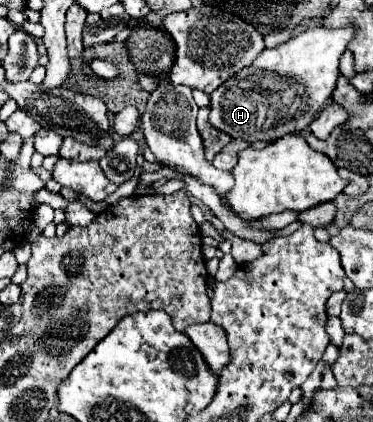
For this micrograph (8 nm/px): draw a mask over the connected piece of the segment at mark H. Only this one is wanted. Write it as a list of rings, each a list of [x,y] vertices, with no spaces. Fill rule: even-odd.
[[[319,26],[313,30],[305,30],[303,34],[275,48],[265,48],[253,60],[249,70],[241,70],[229,80],[233,84],[225,82],[225,86],[219,86],[211,94],[209,124],[229,134],[231,138],[241,138],[247,142],[269,142],[285,134],[299,134],[329,102],[335,80],[339,78],[339,58],[351,38],[351,26],[343,30],[329,30]],[[253,70],[273,70],[273,74],[281,74],[281,78],[293,78],[295,84],[275,84],[275,90],[263,90],[259,84],[249,84],[249,72]]]

